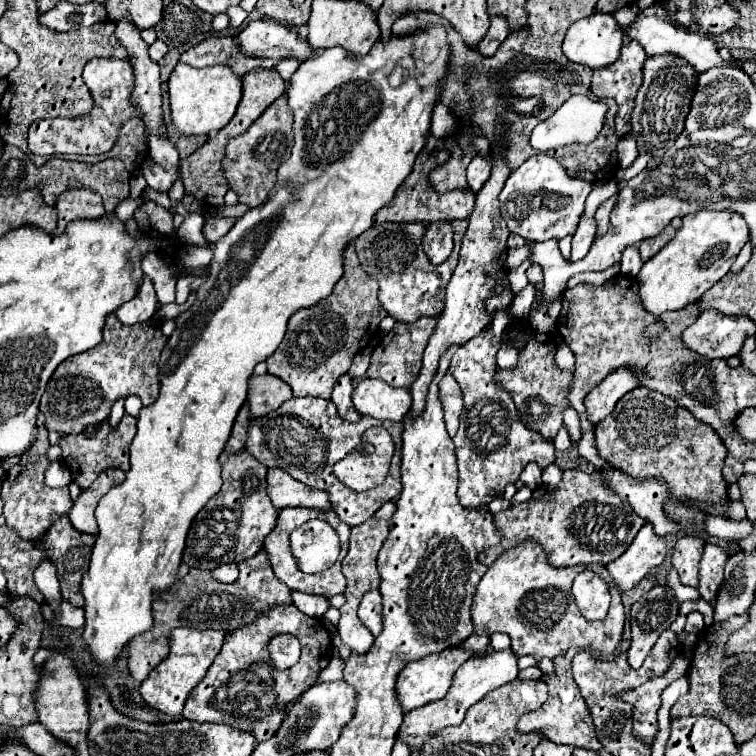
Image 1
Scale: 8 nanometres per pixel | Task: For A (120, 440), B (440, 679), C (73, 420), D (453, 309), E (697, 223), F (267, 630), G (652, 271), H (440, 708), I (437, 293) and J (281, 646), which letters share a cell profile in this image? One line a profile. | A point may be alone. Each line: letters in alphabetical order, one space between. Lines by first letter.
A
B
C
D
E G
F
H
I
J

